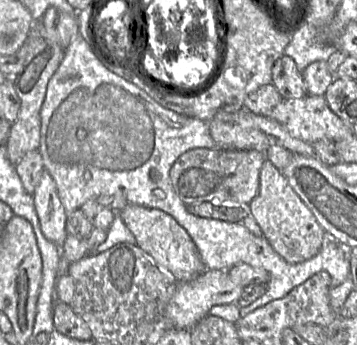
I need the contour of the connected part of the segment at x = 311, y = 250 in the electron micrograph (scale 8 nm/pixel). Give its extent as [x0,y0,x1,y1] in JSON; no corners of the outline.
[248,159,325,263]

